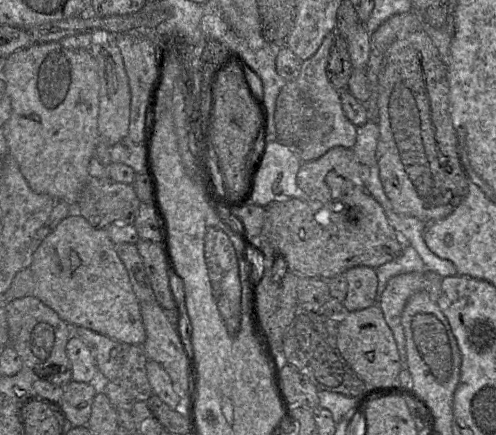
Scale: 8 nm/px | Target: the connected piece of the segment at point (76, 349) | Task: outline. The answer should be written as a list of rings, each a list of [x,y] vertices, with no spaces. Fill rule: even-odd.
[[[71,336],[66,346],[71,363],[72,380],[82,383],[99,383],[99,373],[89,347],[77,336]]]

